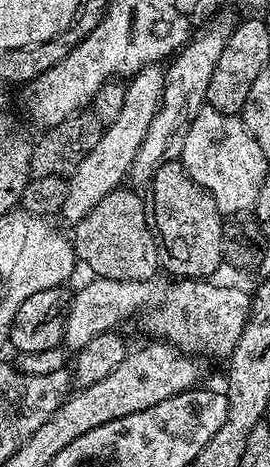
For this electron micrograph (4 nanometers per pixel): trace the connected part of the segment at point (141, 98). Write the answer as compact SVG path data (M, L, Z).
M156 65L144 68L126 82L124 108L120 108L116 120L103 129L96 148L84 156L80 168L76 168L76 172L69 176L68 200L64 200L61 221L73 224L84 220L84 216L88 216L88 212L92 212L92 208L96 208L96 204L108 196L108 192L119 189L127 181L136 160L136 152L140 152L140 144L144 144L144 136L148 136L148 124L152 124L152 118L156 116L158 105L162 102L165 79L163 67Z

